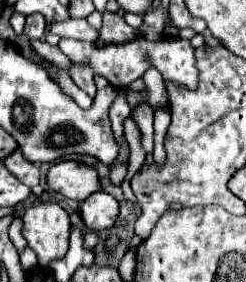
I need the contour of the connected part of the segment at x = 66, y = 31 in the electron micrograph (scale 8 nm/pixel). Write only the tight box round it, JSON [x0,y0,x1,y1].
[49,20,97,42]

